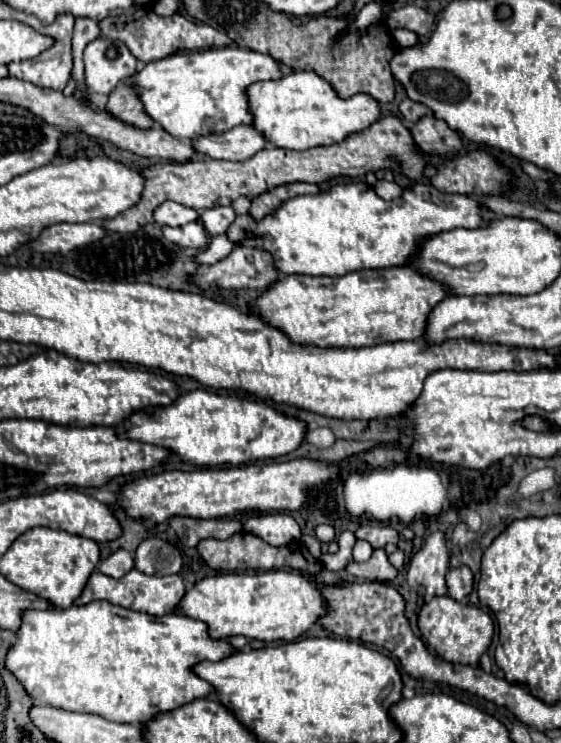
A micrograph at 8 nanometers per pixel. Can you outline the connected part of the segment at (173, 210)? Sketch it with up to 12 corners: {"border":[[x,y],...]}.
{"border":[[165,201],[155,211],[159,225],[197,221],[195,209]]}

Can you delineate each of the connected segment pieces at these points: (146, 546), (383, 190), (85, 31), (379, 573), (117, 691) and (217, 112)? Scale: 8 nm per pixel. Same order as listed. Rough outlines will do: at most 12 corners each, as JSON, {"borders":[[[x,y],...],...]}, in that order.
{"borders":[[[153,537],[137,547],[135,567],[147,575],[181,571],[181,553]],[[377,181],[375,193],[391,201],[401,195],[401,187],[389,181]],[[77,17],[73,79],[83,93],[83,49],[99,37],[95,21]],[[383,549],[367,563],[351,561],[347,571],[369,581],[393,581],[397,569]],[[29,609],[37,703],[147,723],[215,693],[235,647],[187,615]],[[241,47],[177,51],[131,79],[173,137],[251,125],[283,73]]]}

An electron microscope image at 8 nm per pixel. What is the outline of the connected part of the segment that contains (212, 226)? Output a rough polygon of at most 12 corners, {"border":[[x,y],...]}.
{"border":[[211,207],[201,213],[209,237],[227,233],[235,221],[233,207]]}

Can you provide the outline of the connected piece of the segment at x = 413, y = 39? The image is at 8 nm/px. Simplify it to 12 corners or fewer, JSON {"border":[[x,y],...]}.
{"border":[[395,29],[393,37],[401,47],[413,47],[417,33],[409,29]]}

